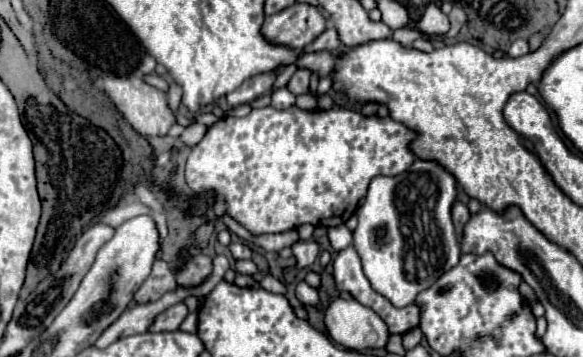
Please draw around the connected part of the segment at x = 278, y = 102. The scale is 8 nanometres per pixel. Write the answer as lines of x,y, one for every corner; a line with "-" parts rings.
277,89
271,93
271,105
275,109
287,109
295,103
295,95
289,89

